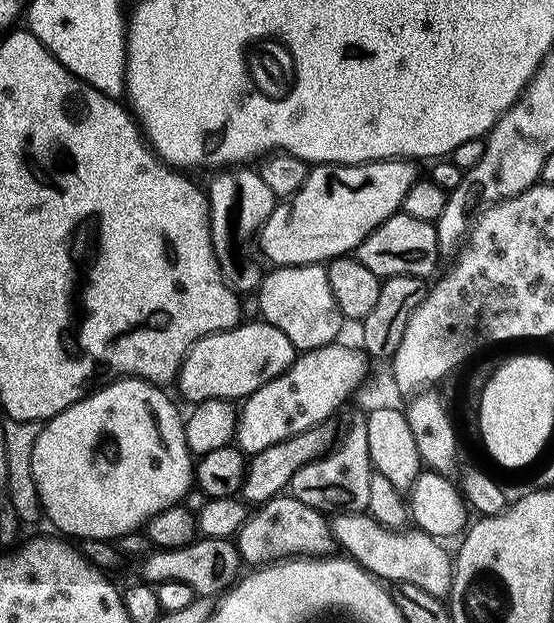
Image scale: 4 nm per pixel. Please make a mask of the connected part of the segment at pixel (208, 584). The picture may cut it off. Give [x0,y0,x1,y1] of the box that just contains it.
[140,537,242,598]

